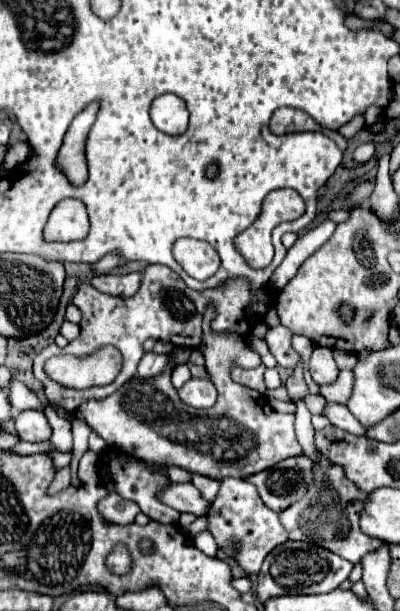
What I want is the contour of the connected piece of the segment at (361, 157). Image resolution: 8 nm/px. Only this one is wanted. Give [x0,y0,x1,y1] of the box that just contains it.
[355,143,375,163]

